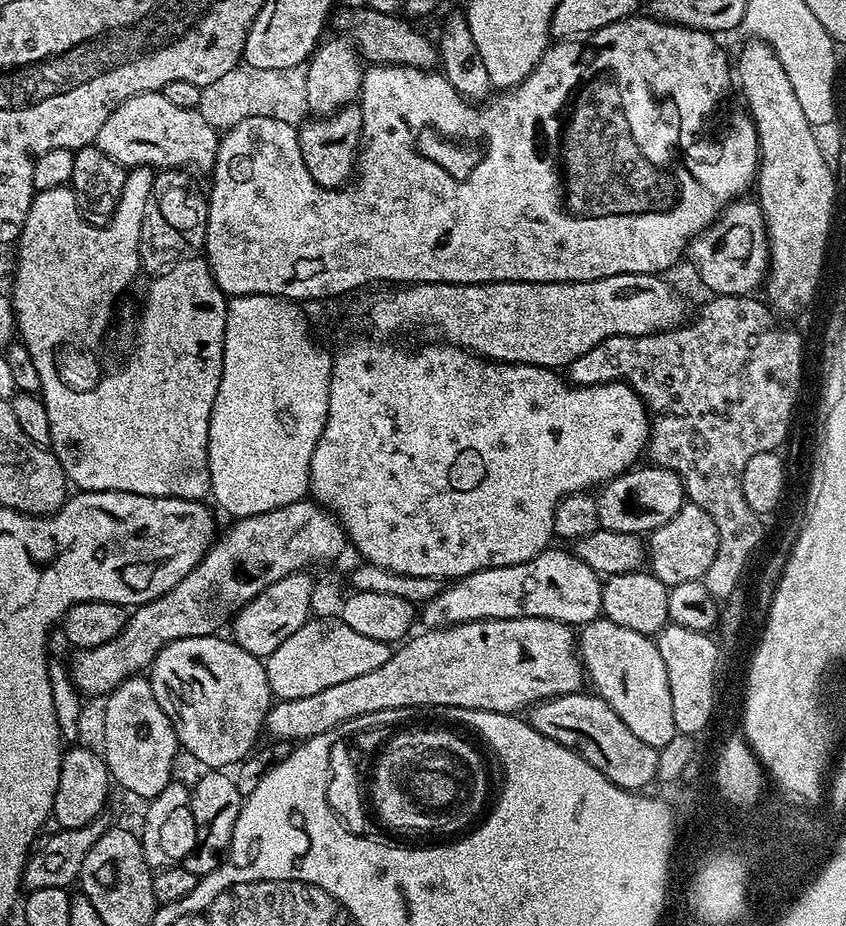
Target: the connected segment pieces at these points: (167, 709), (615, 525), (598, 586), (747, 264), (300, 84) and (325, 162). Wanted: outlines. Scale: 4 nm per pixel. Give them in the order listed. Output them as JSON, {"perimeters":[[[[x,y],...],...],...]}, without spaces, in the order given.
{"perimeters":[[[[220,634],[182,638],[180,641],[170,642],[160,653],[156,656],[150,667],[150,679],[152,681],[152,689],[154,690],[154,698],[158,698],[158,706],[162,706],[162,710],[166,714],[166,718],[170,718],[170,722],[176,731],[176,738],[181,749],[184,748],[197,760],[200,764],[205,764],[203,767],[208,770],[228,770],[233,766],[239,765],[240,761],[245,756],[249,755],[257,747],[260,732],[262,736],[262,729],[265,727],[268,719],[268,710],[274,703],[274,697],[270,690],[270,682],[268,675],[264,669],[265,661],[261,657],[248,653],[242,646],[234,643],[231,638],[224,640]]],[[[655,466],[640,467],[629,468],[599,489],[596,505],[601,528],[651,534],[658,526],[674,518],[674,514],[678,514],[678,510],[686,503],[684,487],[676,472]]],[[[549,546],[545,552],[522,562],[518,566],[483,568],[469,576],[449,583],[433,599],[423,605],[425,629],[447,628],[450,624],[465,624],[471,620],[497,620],[498,618],[550,618],[569,626],[583,626],[601,615],[602,590],[604,585],[586,562],[582,562],[573,551],[563,552],[557,546]]],[[[752,198],[733,200],[708,228],[688,241],[687,259],[692,259],[700,280],[717,296],[747,296],[763,285],[770,267],[768,230],[759,203]]],[[[239,64],[224,77],[218,78],[200,90],[197,111],[217,132],[232,129],[242,118],[275,118],[280,122],[296,126],[308,114],[306,102],[305,67],[286,67],[285,70],[261,70]]],[[[355,103],[346,104],[338,111],[323,118],[308,118],[299,125],[298,139],[302,150],[304,168],[323,188],[342,188],[351,181],[356,167],[356,154],[360,150],[360,131],[362,130],[362,114]]]]}

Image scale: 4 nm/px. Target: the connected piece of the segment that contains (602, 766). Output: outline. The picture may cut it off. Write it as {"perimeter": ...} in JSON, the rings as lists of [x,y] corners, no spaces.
{"perimeter":[[[581,690],[541,700],[532,705],[526,719],[538,734],[546,734],[546,738],[554,738],[554,742],[572,748],[590,762],[594,770],[620,788],[644,790],[648,783],[656,780],[657,749],[642,742],[642,738],[638,738],[638,734],[634,734],[618,714],[614,714],[611,706],[591,691]]]}

